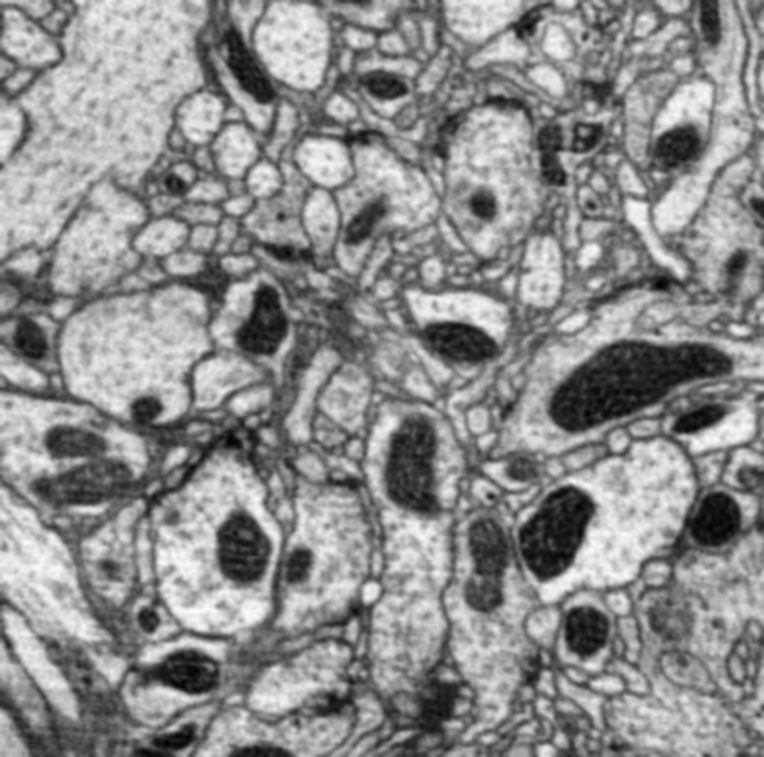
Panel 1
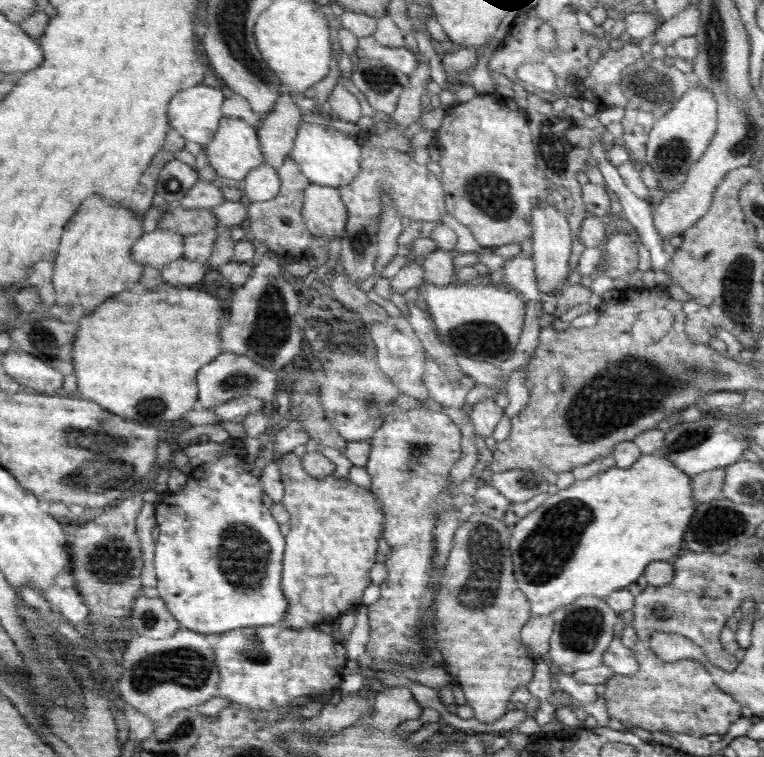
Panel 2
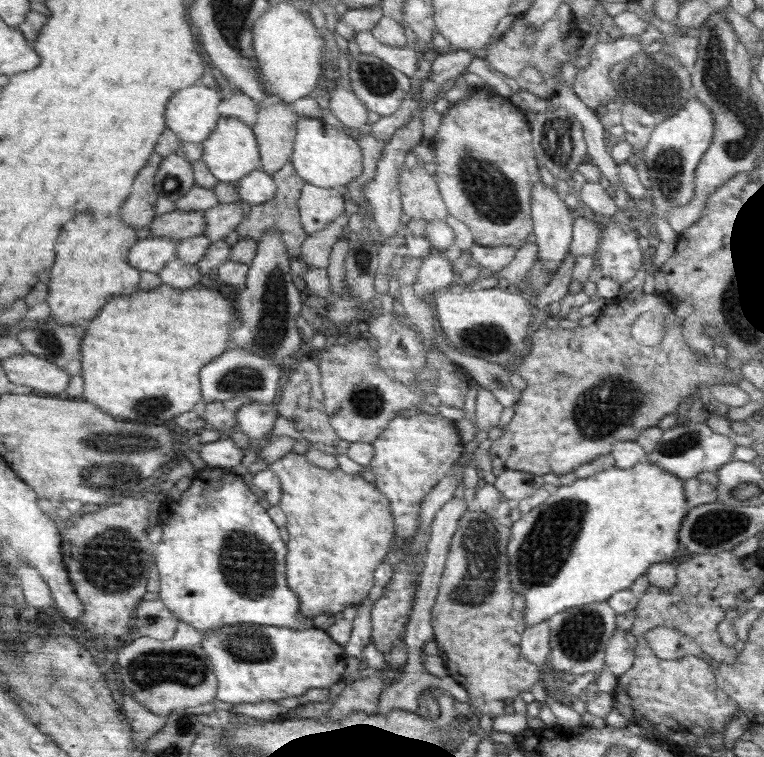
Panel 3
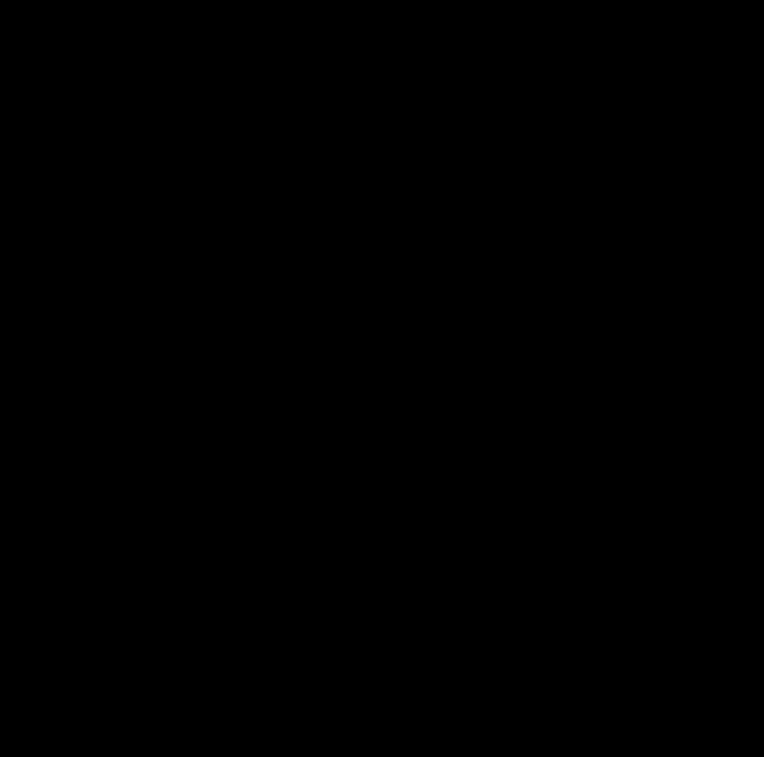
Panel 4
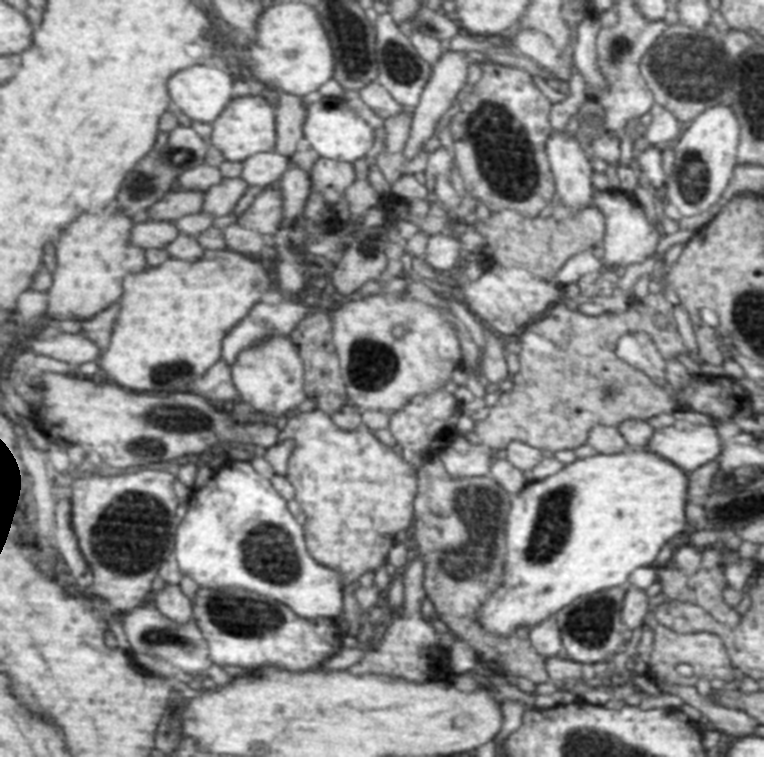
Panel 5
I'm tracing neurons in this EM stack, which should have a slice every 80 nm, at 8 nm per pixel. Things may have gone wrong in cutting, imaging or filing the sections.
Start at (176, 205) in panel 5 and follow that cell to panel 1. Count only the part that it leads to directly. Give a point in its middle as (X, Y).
(211, 214)

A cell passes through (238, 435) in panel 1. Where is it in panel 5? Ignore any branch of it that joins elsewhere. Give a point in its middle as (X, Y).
(235, 532)

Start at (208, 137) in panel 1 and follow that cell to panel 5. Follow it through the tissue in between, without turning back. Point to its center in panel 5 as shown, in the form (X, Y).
(202, 92)

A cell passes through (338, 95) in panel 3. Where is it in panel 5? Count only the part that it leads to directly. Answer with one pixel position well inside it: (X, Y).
(374, 95)

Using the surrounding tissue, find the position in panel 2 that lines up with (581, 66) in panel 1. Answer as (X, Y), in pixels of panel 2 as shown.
(578, 65)

